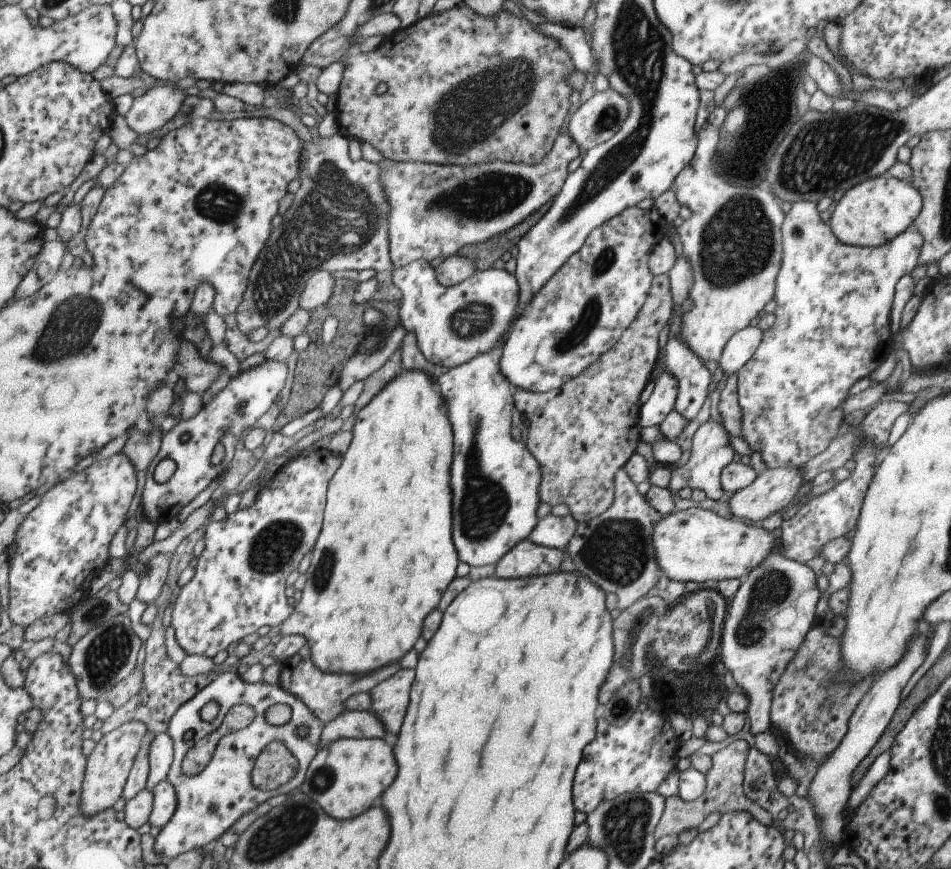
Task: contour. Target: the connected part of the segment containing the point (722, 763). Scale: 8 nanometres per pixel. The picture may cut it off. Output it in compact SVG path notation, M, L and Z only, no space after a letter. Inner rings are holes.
M738 739L711 755L713 765L706 774L707 785L704 792L693 801L672 800L668 798L668 800L665 801L661 819L655 828L656 840L667 834L676 836L676 834L679 835L681 832L684 832L684 830L699 828L699 824L702 824L702 821L712 813L723 815L729 812L746 811L763 825L775 824L772 816L770 816L770 813L765 808L762 808L758 803L752 802L744 794L743 774L748 753L749 744L744 739Z

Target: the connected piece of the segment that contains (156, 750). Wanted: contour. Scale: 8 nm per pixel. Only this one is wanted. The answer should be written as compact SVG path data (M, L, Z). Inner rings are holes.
M166 732L155 735L149 750L149 775L146 788L151 791L160 781L167 778L173 761L173 740Z

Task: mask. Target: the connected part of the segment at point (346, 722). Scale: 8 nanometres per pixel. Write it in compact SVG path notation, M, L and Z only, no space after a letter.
M344 711L324 725L320 749L330 746L339 738L387 739L385 724L374 711Z

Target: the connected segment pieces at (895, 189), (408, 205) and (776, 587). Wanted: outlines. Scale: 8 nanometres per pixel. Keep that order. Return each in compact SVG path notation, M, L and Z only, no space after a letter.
M883 175L863 180L860 184L847 190L840 198L831 214L830 226L840 242L861 247L879 247L890 242L899 234L912 226L914 219L920 214L923 200L918 189L899 178L884 178Z
M569 134L558 135L550 152L534 164L492 161L470 166L439 165L420 161L399 161L389 170L383 170L381 181L391 206L389 212L389 255L393 269L408 266L416 259L430 262L434 258L458 254L466 245L478 244L516 226L543 204L550 204L562 190L567 179L568 164L580 154L580 148Z
M776 551L741 581L736 594L728 602L725 623L719 637L721 662L732 672L734 680L749 698L746 712L754 736L760 732L773 731L770 720L772 692L786 665L802 644L806 633L817 623L816 606L820 596L817 577L812 569Z

